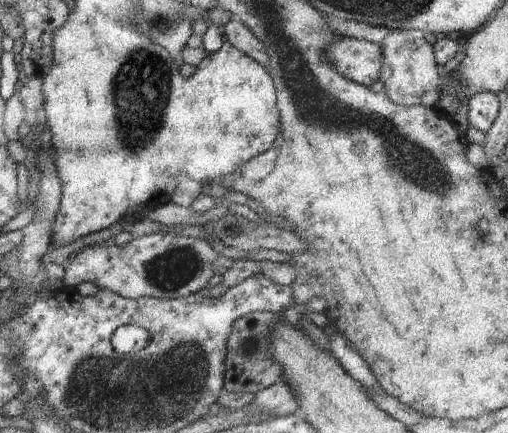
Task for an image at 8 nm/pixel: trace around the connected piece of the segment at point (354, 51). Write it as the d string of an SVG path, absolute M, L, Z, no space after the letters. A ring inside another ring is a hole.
M356 37L340 38L333 42L330 60L346 78L371 87L381 79L384 54L378 43Z

